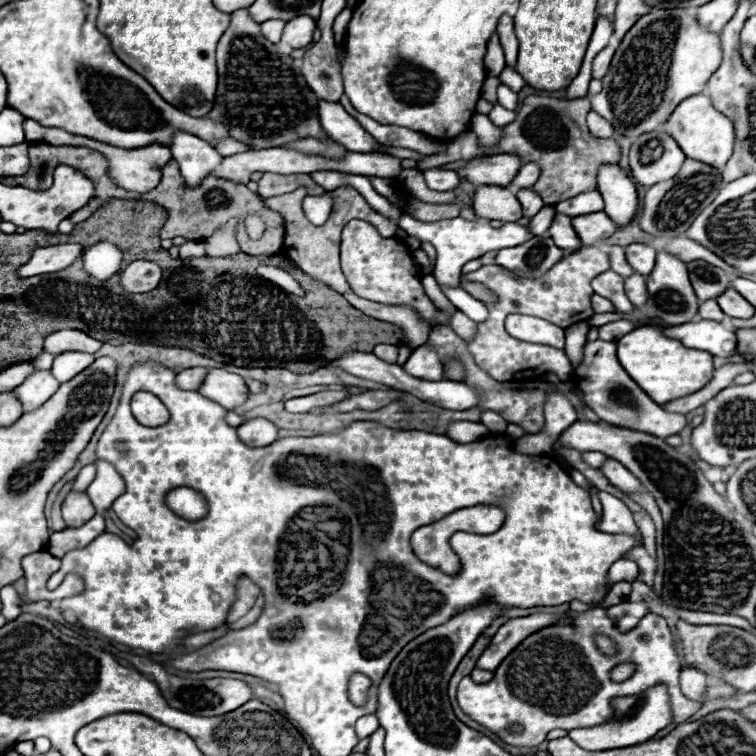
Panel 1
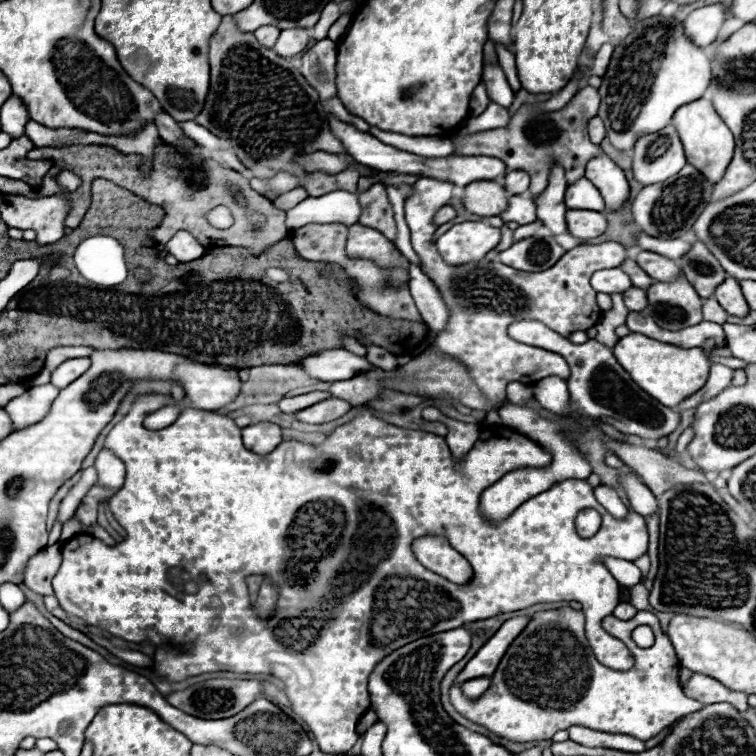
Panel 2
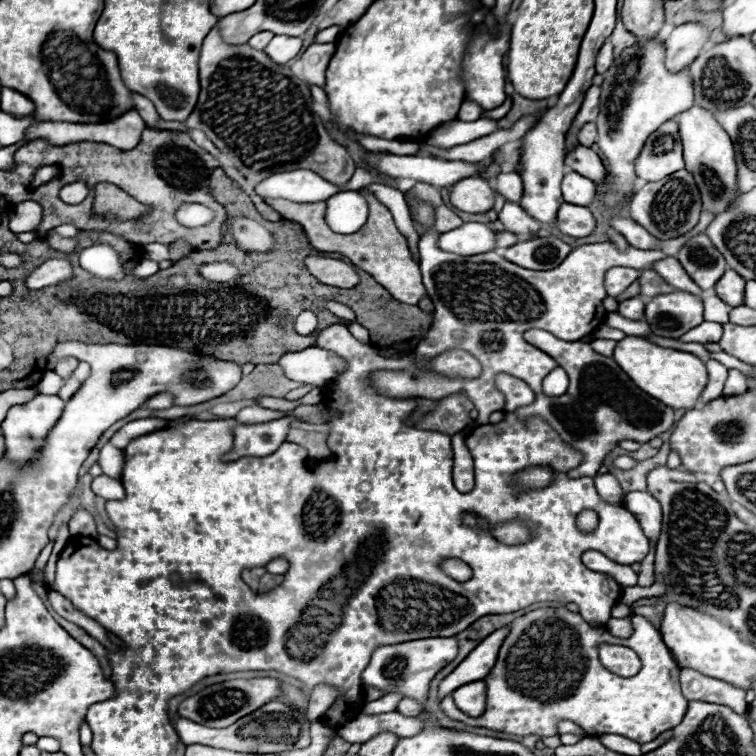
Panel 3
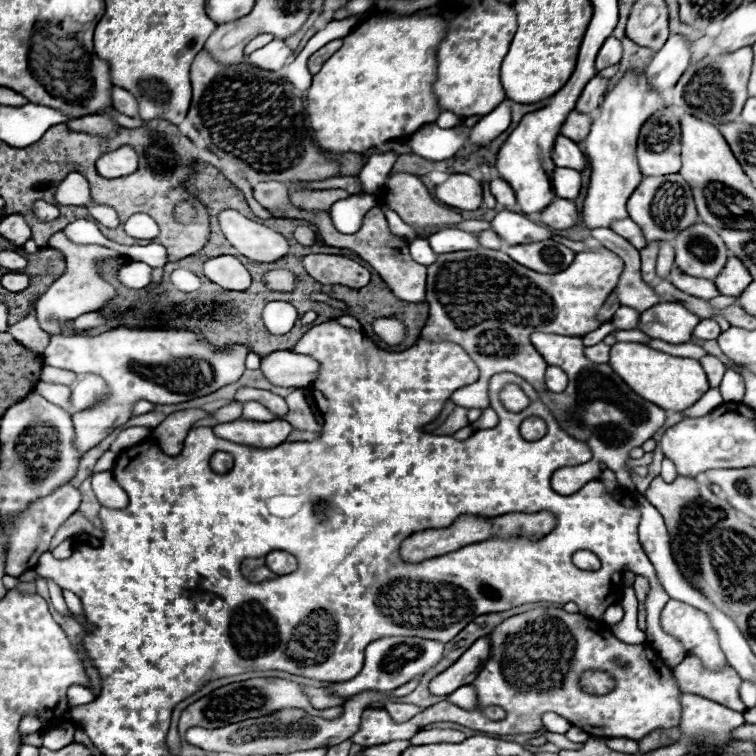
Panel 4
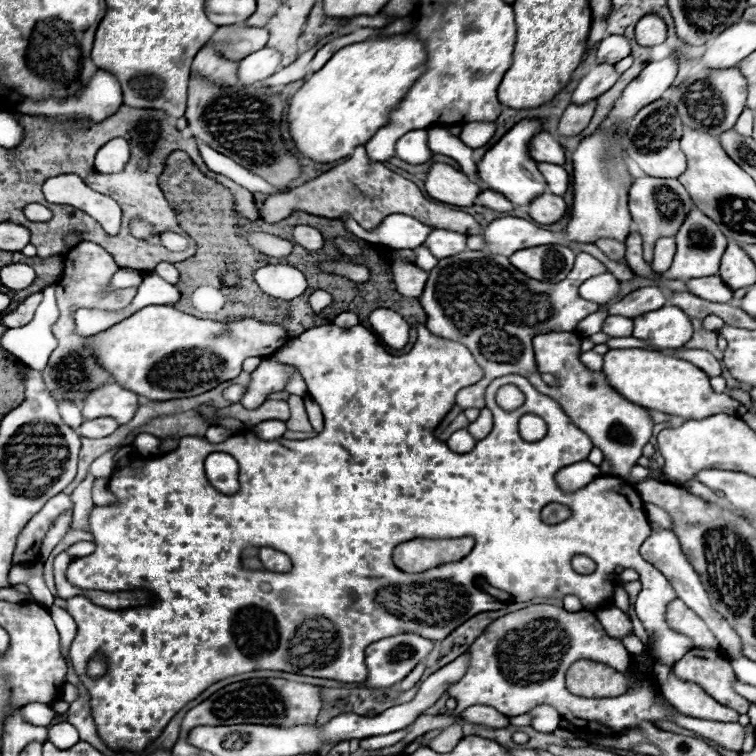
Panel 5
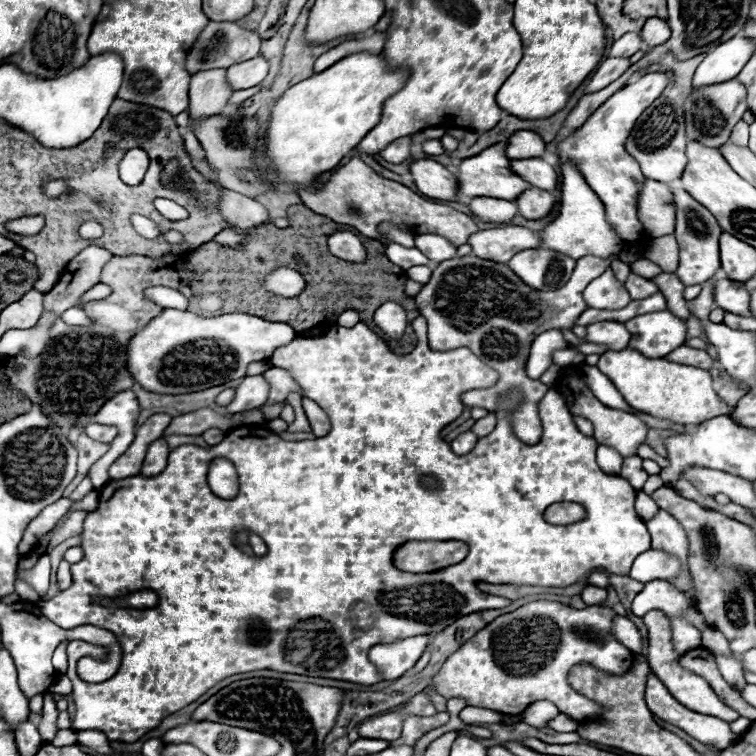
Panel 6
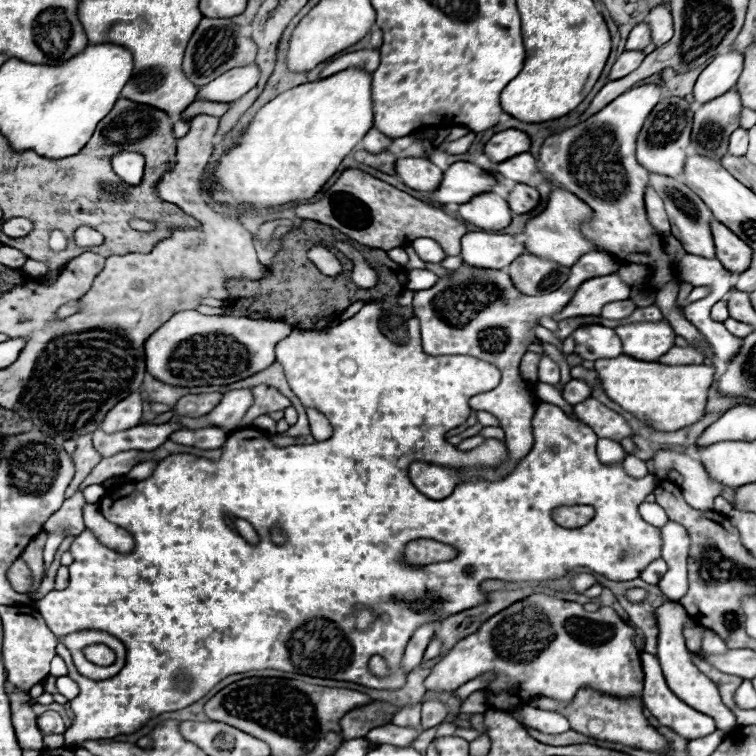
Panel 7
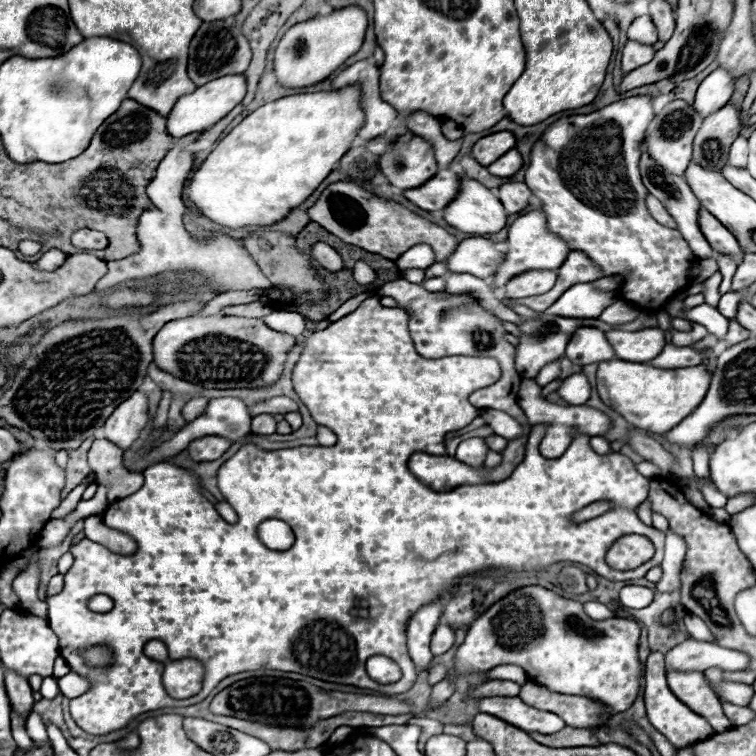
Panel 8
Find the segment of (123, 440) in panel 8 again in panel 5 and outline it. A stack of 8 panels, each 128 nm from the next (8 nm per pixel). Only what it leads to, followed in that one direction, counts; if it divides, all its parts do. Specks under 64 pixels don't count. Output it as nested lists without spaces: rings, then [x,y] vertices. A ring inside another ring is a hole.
[[[110,382],[102,388],[94,388],[94,392],[88,392],[82,400],[82,414],[84,418],[102,418],[112,416],[118,420],[118,424],[128,424],[130,418],[134,418],[138,410],[138,396],[130,390],[120,388],[118,384]],[[110,450],[92,462],[90,472],[94,474],[94,478],[108,478],[114,472],[114,460],[112,460],[114,454],[116,454],[116,450]]]

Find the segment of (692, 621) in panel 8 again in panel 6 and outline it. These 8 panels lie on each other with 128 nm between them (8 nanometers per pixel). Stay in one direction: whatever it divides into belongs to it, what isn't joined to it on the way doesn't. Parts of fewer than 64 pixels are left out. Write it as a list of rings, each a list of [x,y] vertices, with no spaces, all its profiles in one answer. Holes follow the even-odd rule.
[[[716,654],[716,662],[718,662],[718,668],[724,676],[724,680],[738,692],[742,692],[742,688],[746,688],[746,680],[744,680],[744,672],[742,672],[742,666],[736,658],[726,658],[726,656],[718,656]]]

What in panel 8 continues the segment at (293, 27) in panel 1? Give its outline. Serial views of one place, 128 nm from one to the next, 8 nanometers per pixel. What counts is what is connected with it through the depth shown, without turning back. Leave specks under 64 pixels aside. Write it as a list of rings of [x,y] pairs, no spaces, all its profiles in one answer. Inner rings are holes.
[[[230,74],[230,76],[222,76],[218,80],[212,80],[200,88],[196,88],[190,96],[182,96],[174,110],[168,114],[168,134],[174,138],[182,138],[186,134],[192,132],[200,132],[200,130],[208,130],[210,126],[214,126],[218,120],[222,120],[236,104],[242,102],[246,94],[246,76],[244,74]]]

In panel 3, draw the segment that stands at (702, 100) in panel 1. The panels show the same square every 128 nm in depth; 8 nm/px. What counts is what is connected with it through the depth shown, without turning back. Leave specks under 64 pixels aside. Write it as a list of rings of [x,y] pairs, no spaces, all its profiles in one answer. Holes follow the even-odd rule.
[[[688,108],[686,112],[678,114],[680,124],[680,138],[684,144],[684,162],[686,170],[694,176],[704,210],[710,210],[712,214],[722,212],[734,196],[740,192],[736,190],[736,162],[734,162],[734,146],[730,136],[720,128],[720,124],[714,120],[714,114],[706,108]]]

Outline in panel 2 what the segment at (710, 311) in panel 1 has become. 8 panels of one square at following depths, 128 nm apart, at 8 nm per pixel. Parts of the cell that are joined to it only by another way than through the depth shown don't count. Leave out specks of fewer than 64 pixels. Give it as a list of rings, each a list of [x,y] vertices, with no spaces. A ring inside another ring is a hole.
[[[708,298],[704,300],[704,306],[702,306],[702,312],[704,312],[704,320],[710,320],[710,322],[718,322],[718,324],[724,324],[728,314],[722,310],[722,306],[714,300],[714,298]]]

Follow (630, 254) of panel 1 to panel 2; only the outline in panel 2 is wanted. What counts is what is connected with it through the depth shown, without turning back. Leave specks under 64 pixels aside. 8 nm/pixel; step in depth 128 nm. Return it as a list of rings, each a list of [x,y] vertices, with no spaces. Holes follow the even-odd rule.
[[[642,250],[638,252],[636,256],[636,262],[638,266],[654,280],[674,280],[680,272],[678,264],[670,258],[664,258],[656,252],[648,252],[648,250]]]

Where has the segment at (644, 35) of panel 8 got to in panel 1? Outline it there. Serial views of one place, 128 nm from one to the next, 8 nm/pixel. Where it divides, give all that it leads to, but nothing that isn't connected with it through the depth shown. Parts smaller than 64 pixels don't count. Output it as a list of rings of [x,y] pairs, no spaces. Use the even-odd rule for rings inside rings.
[[[606,46],[606,48],[594,58],[594,64],[592,64],[592,78],[602,80],[602,76],[606,76],[606,72],[608,72],[608,68],[610,68],[612,56],[614,56],[614,48]]]

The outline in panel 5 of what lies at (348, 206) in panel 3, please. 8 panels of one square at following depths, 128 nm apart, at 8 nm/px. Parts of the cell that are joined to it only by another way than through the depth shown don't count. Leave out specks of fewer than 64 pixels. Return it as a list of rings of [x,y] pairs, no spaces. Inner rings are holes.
[[[390,214],[382,220],[382,224],[376,230],[372,231],[362,230],[350,216],[340,216],[340,220],[344,228],[350,230],[356,238],[392,249],[413,249],[420,246],[424,244],[428,232],[434,230],[432,226],[426,226],[406,214]]]

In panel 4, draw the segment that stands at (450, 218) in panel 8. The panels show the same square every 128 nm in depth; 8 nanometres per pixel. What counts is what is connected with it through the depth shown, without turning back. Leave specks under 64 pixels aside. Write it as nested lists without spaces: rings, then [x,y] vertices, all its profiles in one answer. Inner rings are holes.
[[[494,178],[490,182],[490,192],[498,200],[498,204],[502,204],[502,206],[514,206],[516,204],[516,194],[514,194],[512,186],[502,178]]]

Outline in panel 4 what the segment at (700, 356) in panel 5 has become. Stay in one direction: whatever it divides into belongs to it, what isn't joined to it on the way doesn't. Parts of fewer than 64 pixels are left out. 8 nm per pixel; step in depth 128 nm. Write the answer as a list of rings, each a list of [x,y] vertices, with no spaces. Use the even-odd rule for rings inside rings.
[[[704,356],[704,358],[700,360],[700,364],[702,364],[702,368],[704,368],[706,374],[708,374],[710,388],[718,388],[720,382],[722,382],[722,376],[724,376],[724,372],[726,372],[726,366],[724,366],[716,356]]]

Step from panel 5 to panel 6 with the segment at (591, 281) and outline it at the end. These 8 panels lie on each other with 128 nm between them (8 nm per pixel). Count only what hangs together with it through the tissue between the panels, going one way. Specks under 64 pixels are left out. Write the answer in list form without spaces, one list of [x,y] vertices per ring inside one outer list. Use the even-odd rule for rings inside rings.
[[[566,162],[562,166],[562,202],[558,218],[548,224],[542,232],[542,246],[562,252],[574,260],[582,256],[592,255],[606,259],[610,254],[618,254],[622,250],[622,238],[614,232],[614,228],[606,220],[606,208],[598,194],[586,184],[582,172],[574,162]],[[606,268],[606,272],[592,280],[586,290],[584,290],[584,300],[592,308],[606,308],[606,310],[616,310],[624,308],[630,302],[630,296],[626,288],[614,278],[614,272]]]

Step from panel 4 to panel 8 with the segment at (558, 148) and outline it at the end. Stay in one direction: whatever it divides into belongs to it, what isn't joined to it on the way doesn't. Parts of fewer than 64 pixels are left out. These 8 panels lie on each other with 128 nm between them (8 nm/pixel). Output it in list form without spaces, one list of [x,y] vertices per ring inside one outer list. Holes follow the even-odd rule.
[[[496,132],[478,140],[472,148],[472,156],[482,164],[490,166],[494,160],[504,156],[504,152],[516,148],[516,138],[512,132]]]

